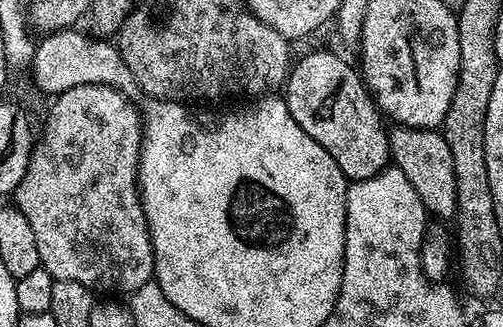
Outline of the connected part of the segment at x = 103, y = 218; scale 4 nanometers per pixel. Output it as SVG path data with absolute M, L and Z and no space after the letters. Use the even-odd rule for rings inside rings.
M105 85L70 87L70 91L59 94L53 101L56 102L44 127L44 141L33 148L28 169L31 173L44 173L44 185L60 185L56 189L56 225L64 221L64 237L44 237L44 245L38 245L41 266L56 281L82 283L82 287L97 294L131 295L154 277L154 247L138 184L140 144L144 141L142 113L136 110L137 102L133 98ZM116 237L128 237L128 257L124 253L112 253Z

